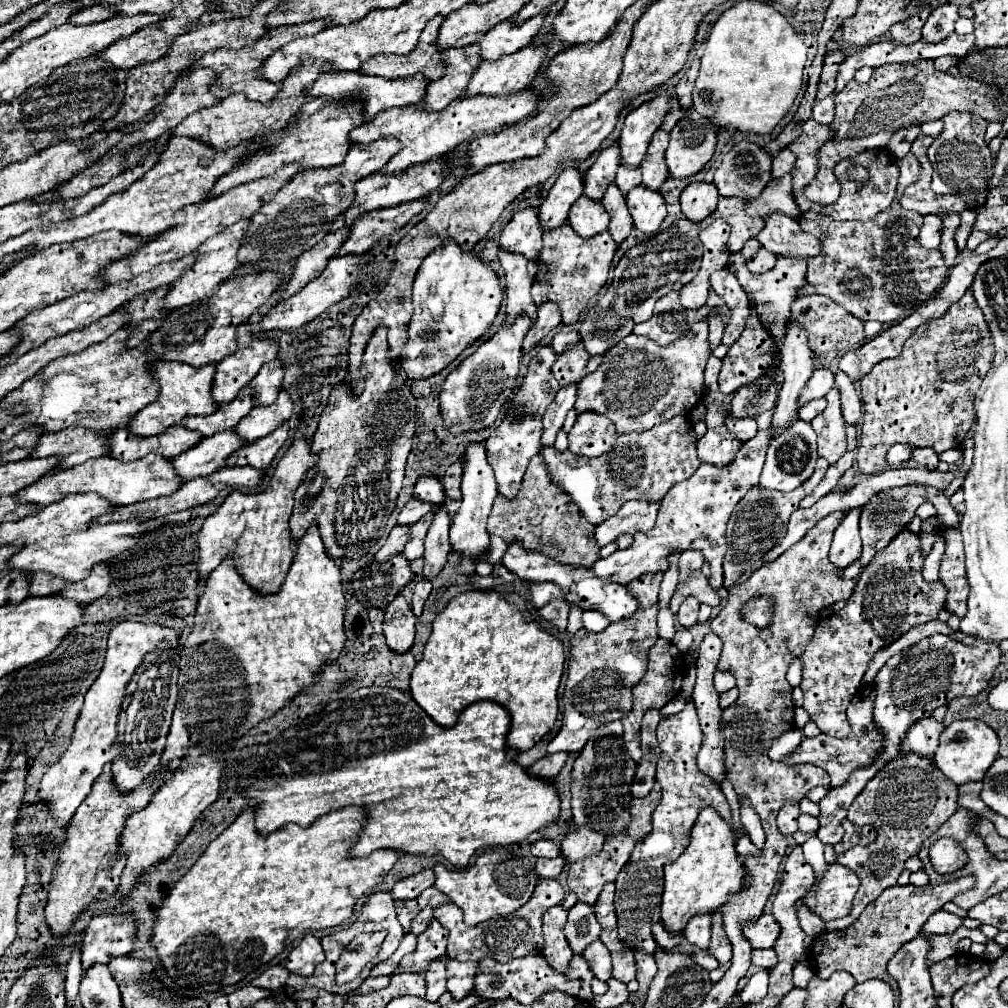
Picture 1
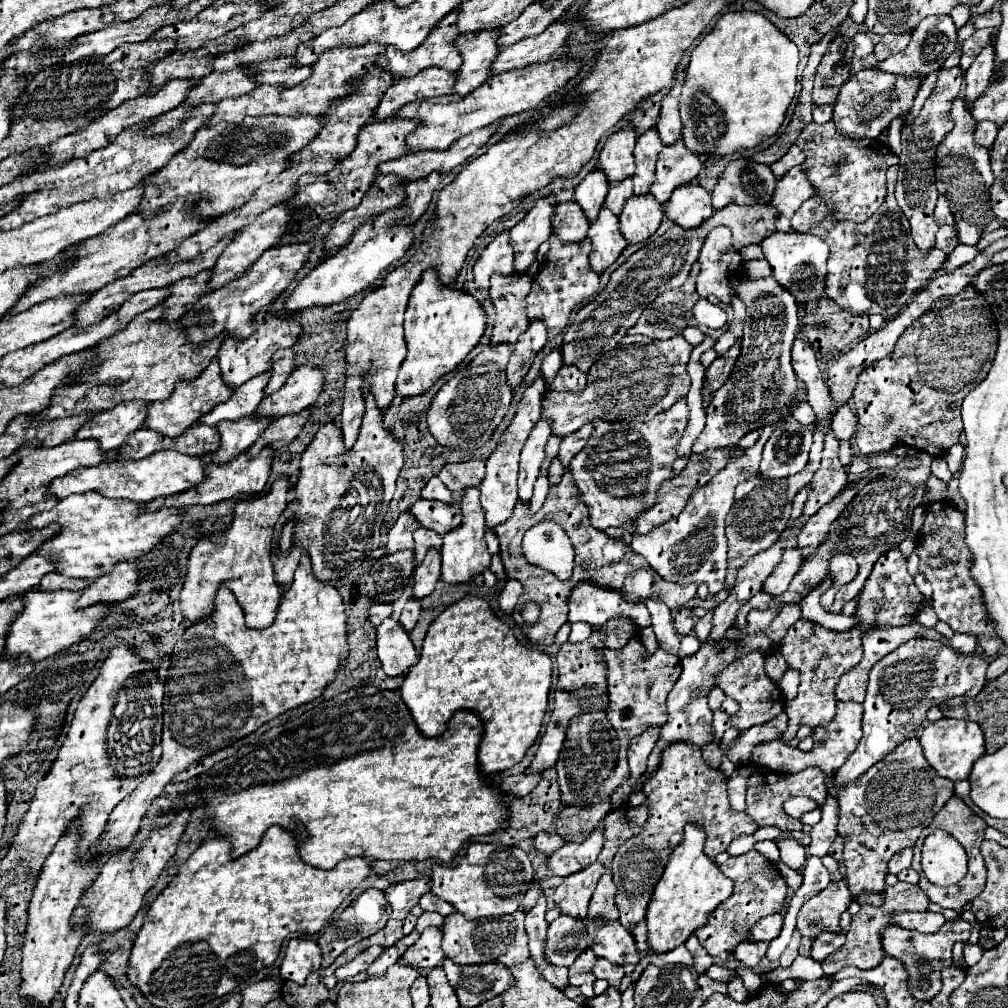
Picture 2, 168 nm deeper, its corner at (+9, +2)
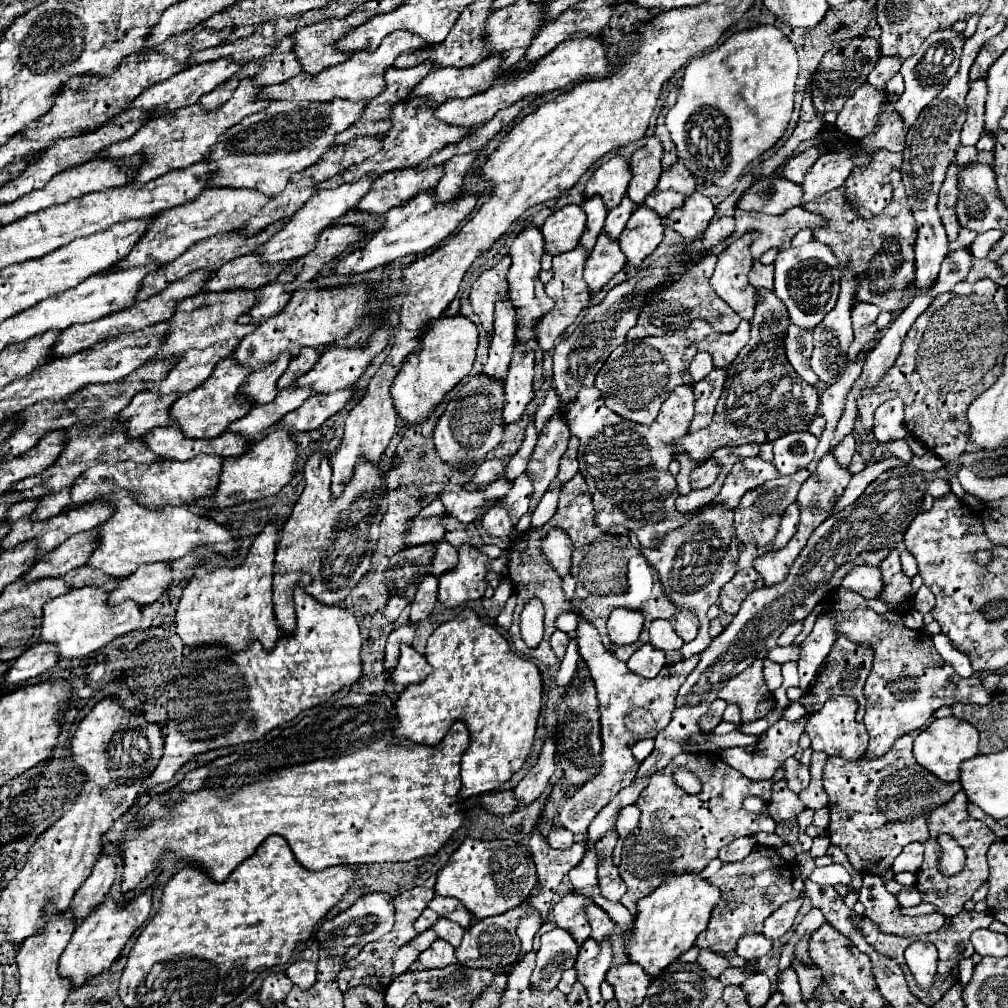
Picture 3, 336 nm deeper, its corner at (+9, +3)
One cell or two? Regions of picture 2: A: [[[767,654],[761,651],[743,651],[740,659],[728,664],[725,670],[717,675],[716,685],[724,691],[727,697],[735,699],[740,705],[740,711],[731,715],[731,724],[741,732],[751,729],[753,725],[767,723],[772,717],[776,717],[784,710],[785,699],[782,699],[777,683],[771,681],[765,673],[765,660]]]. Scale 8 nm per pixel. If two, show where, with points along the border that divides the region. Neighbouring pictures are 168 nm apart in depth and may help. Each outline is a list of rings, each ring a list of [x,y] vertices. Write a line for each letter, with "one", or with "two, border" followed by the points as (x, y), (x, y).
A: one

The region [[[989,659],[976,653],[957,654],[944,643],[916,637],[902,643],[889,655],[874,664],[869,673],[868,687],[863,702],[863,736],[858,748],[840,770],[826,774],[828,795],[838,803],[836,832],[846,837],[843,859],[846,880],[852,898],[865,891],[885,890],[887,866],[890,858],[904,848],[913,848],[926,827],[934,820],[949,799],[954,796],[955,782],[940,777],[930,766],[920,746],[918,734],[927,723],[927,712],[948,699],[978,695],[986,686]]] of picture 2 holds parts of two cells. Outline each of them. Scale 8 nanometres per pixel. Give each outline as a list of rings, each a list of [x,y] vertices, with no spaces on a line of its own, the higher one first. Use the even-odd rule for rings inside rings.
[[[916,637],[902,643],[889,655],[874,664],[869,673],[863,702],[863,736],[858,748],[835,772],[835,784],[844,786],[856,781],[870,767],[892,753],[900,743],[917,738],[927,723],[927,712],[948,699],[978,695],[986,686],[989,659],[976,653],[957,654],[944,643]]]
[[[919,738],[908,739],[900,743],[892,753],[888,753],[882,761],[878,761],[862,774],[856,781],[844,786],[835,784],[835,774],[826,774],[828,795],[835,797],[838,803],[838,819],[836,832],[846,837],[843,859],[846,866],[846,880],[852,898],[859,898],[865,891],[880,892],[885,890],[887,866],[890,858],[904,848],[913,848],[917,839],[926,827],[934,820],[934,815],[941,811],[949,799],[954,796],[955,782],[940,777],[930,766],[920,746]]]

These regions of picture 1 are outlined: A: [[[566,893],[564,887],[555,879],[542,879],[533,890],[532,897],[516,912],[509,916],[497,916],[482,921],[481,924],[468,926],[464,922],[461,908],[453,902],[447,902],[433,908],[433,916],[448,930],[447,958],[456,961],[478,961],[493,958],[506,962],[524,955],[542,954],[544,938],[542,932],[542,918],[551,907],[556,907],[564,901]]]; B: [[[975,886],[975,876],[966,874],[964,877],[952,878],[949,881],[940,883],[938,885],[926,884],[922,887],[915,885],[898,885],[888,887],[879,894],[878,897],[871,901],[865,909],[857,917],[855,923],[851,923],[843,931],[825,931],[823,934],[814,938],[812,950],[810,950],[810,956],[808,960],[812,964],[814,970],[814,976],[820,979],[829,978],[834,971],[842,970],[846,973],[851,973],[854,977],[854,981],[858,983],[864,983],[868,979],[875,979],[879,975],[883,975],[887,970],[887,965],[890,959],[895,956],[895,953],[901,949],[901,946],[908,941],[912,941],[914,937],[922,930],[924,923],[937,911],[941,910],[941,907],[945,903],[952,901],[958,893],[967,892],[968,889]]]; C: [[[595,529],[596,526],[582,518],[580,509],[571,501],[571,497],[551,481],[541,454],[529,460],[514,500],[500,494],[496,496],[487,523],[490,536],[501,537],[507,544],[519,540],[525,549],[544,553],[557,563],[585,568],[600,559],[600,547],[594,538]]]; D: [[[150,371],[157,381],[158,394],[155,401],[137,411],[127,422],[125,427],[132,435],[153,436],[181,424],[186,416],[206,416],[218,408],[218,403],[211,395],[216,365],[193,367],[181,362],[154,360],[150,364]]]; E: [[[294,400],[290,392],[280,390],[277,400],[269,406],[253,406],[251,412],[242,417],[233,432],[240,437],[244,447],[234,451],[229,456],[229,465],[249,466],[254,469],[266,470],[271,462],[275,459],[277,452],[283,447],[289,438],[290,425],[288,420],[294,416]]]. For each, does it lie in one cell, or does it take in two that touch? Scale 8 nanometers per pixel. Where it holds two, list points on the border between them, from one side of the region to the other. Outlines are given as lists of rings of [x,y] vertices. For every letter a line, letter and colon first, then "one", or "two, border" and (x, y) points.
A: one
B: one
C: one
D: one
E: two, border (287, 422), (281, 423), (265, 436), (257, 438), (252, 443), (244, 445)

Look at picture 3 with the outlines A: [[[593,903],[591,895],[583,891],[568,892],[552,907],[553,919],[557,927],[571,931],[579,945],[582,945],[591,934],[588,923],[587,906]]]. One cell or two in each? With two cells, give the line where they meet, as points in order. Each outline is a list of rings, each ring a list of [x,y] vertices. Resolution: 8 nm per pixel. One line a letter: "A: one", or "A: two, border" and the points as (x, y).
A: one

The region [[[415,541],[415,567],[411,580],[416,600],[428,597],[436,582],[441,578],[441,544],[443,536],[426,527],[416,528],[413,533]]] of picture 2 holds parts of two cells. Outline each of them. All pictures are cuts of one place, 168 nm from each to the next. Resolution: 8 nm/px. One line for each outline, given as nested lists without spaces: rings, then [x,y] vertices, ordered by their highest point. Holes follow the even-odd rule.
[[[421,526],[416,528],[416,531],[413,533],[413,539],[415,541],[413,550],[415,552],[416,566],[420,566],[422,561],[424,561],[427,551],[436,549],[438,552],[441,552],[443,536],[438,535],[432,529]]]
[[[436,549],[427,551],[424,561],[420,566],[415,567],[411,580],[413,582],[414,594],[413,598],[416,600],[428,597],[436,582],[441,578],[441,552]]]

